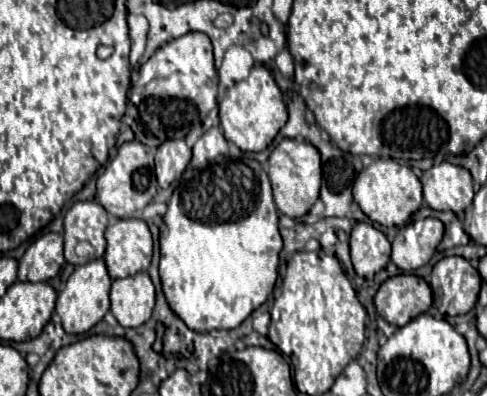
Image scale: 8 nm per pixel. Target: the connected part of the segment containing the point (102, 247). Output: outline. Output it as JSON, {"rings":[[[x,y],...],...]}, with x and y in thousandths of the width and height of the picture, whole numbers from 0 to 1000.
{"rings":[[[197,505],[152,510],[131,545],[131,646],[152,672],[175,667],[191,654],[209,652],[218,636],[218,586],[222,535]]]}

